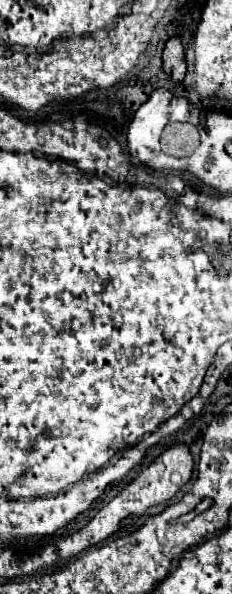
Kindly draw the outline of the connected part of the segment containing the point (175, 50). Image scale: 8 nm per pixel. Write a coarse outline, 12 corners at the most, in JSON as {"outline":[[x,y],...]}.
{"outline":[[180,34],[164,48],[164,72],[180,84],[186,58]]}

